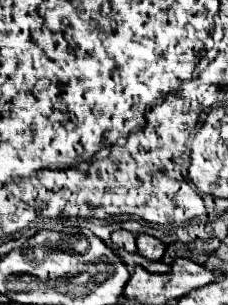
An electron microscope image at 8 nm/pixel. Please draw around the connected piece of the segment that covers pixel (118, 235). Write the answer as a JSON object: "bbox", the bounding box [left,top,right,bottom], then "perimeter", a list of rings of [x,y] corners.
{"bbox":[111,229,137,251],"perimeter":[[[117,229],[111,233],[111,243],[115,247],[123,247],[127,251],[137,251],[137,245],[135,245],[135,235],[131,231],[125,231],[125,229]]]}

